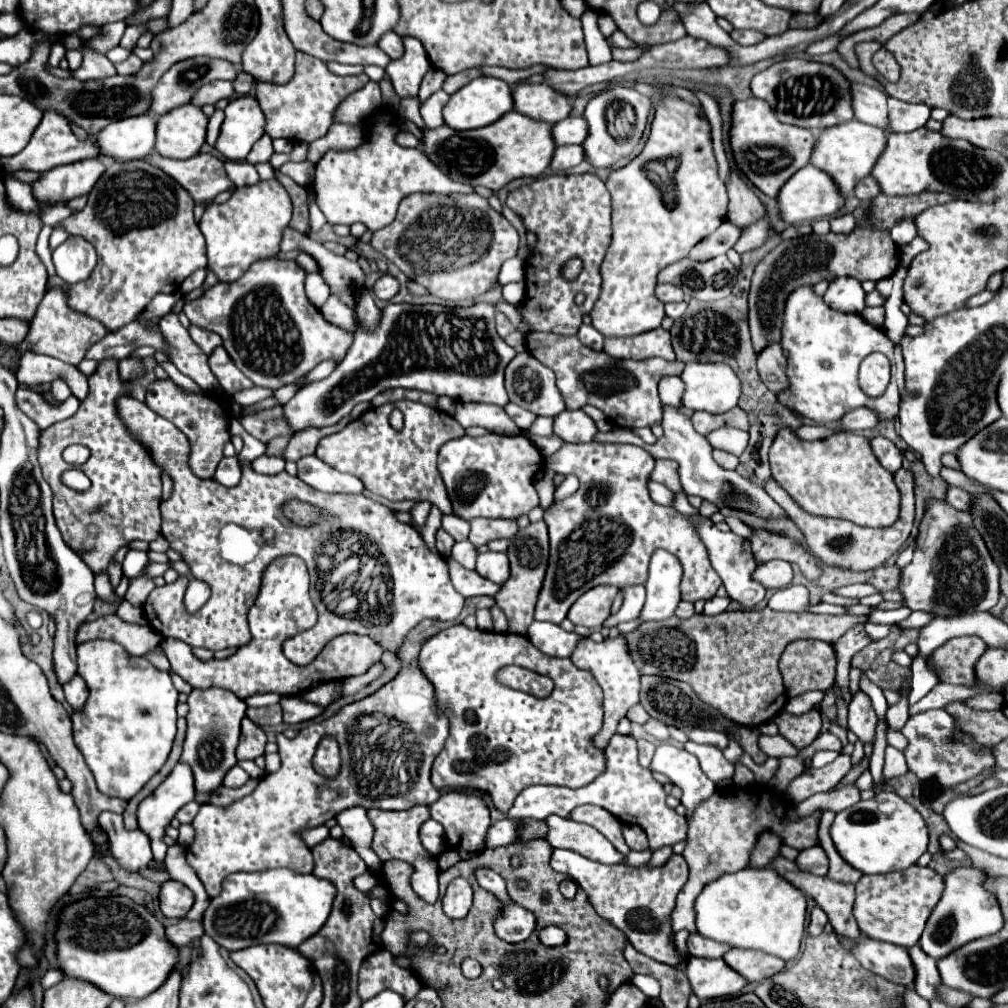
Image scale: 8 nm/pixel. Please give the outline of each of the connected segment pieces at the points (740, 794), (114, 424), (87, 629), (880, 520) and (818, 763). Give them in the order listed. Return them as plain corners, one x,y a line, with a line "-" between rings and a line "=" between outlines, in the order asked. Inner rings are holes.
749,784
749,786
731,786
723,790
715,790
715,794
701,804
695,806
691,820
689,820
689,834
687,834
687,846
683,850
683,858
689,866
689,880
683,886
683,890
677,896
677,906
673,910
673,930
689,930
697,932
695,928
695,910
693,902
703,890
703,886
715,878
719,878
725,872
737,872
747,868
751,850
757,842
757,838
763,832
773,832
781,838
783,844
805,850
811,846
819,844
819,820
821,820
821,810
813,812
807,818
799,820
789,820
787,816
787,802
771,790
767,784
=
105,358
97,364
97,370
89,376
89,396
81,402
77,414
73,414
69,420
57,422
43,430
41,434
41,452
39,452
39,464
43,470
43,478
49,482
53,490
53,514
57,520
57,528
65,540
65,544
77,552
83,562
91,568
93,574
107,572
109,560
113,554
131,540
157,540
161,534
161,516
159,516
159,502
161,502
161,468
153,462
147,446
143,446
131,430
123,424
123,420
117,414
117,400
121,396
129,396
129,382
121,380
119,376
119,360
-
71,444
81,444
91,450
91,456
85,464
79,466
79,470
91,480
91,488
85,492
75,492
73,488
65,486
61,482
61,476
65,470
73,470
75,466
67,464
63,460
63,450
=
115,614
97,618
93,622
85,622
79,626
79,630
75,634
77,644
95,640
95,638
115,640
115,642
123,644
125,650
129,650
129,654
135,654
135,656
145,656
145,654
153,652
155,648
159,648
159,644
161,644
161,636
157,632
153,632
153,628
149,624
145,624
145,626
129,624
129,622
123,622
121,618
117,618
=
779,430
771,452
773,478
809,514
843,518
859,526
891,526
899,518
899,488
893,474
873,456
871,442
859,434
837,434
825,440
801,442
793,430
=
817,750
815,754
813,754
813,768
821,768
821,766
825,766
825,764
829,764
829,762
833,762
835,758
837,758
839,754
837,752
829,752
829,750

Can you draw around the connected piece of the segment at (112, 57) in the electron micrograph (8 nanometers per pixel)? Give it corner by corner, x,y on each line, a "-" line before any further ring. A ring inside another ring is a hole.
118,45
113,49
109,50
106,55
113,64
117,64
126,60
131,53
131,50
123,48
120,45

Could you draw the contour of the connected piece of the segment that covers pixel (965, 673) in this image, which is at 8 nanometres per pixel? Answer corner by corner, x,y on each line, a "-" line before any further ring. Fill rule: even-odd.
959,636
959,638
951,638
949,642
945,642
943,646
939,646
937,650
933,650
925,660
929,666
933,666
939,674
939,680
941,680
941,674
943,672
949,672
949,676
963,676
961,680
967,680
967,682
953,682
953,684
963,684
963,686
973,686
975,684
975,678
973,678
973,664
977,662
977,658
987,650
989,646
979,638
979,636

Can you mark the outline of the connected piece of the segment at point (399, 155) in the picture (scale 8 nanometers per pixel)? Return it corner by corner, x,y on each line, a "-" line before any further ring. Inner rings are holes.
387,108
375,110
369,118
367,138
353,150
329,150
315,164
313,190
317,194
317,206
325,214
329,224
355,224
361,222
369,230
381,230
393,222
399,202
413,192
439,192
439,194
469,194
473,188
451,180
441,168
437,168
423,150
403,148
395,142
399,126
395,112

